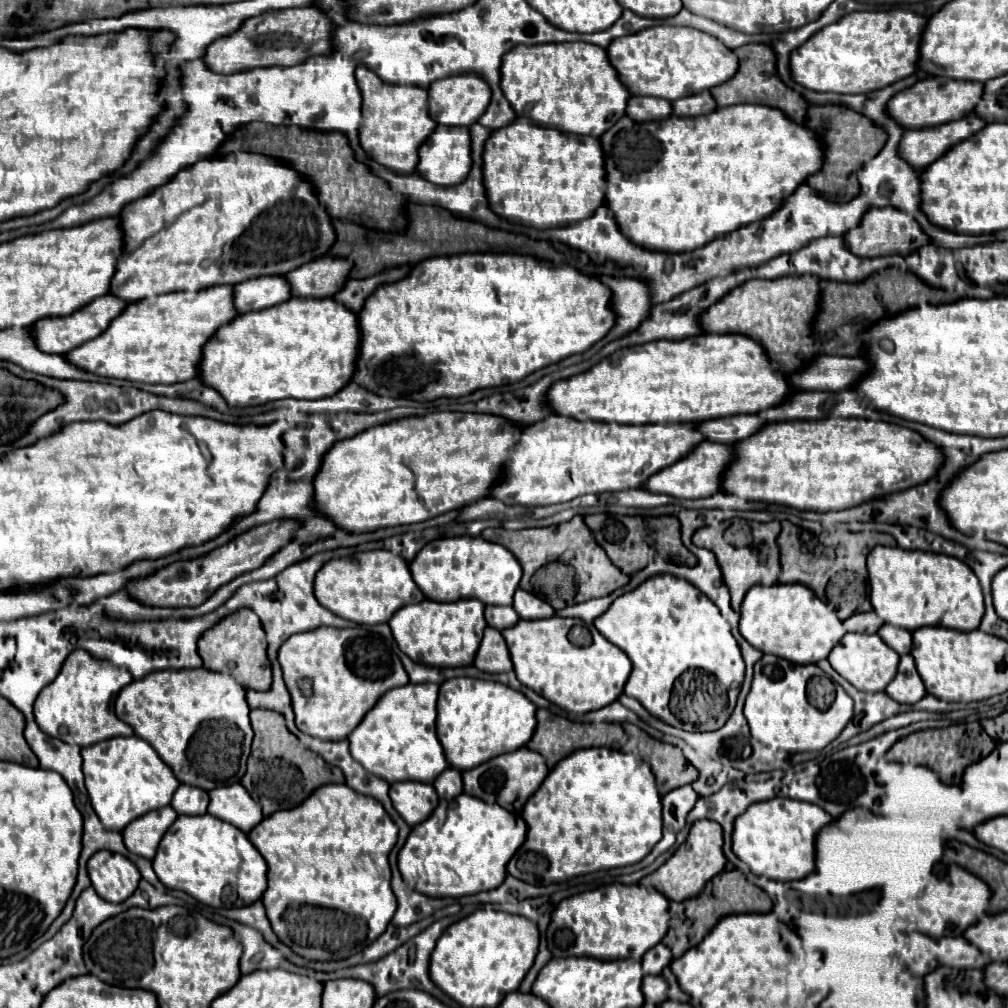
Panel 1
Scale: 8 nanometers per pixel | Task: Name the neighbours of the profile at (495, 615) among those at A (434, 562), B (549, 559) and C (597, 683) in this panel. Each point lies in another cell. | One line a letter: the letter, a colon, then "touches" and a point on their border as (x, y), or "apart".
A: touches (498, 605)
B: apart
C: touches (511, 626)

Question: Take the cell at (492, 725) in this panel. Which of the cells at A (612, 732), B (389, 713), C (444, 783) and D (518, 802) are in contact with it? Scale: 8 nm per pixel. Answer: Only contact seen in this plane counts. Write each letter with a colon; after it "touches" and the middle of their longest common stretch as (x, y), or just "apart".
A: touches (535, 726)
B: touches (436, 728)
C: touches (456, 768)
D: touches (493, 756)

